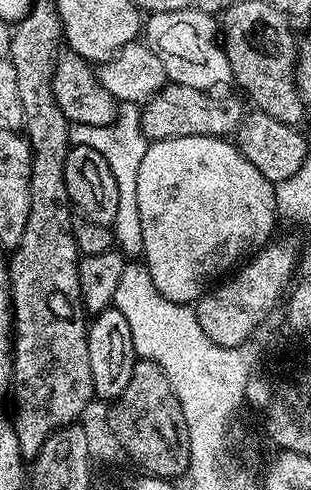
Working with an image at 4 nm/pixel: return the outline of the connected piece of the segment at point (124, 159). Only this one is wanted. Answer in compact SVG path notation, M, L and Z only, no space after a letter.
M126 103L122 111L110 124L92 126L88 123L71 124L69 140L72 146L90 146L98 154L103 155L109 163L109 170L116 180L117 208L116 218L111 226L114 233L115 245L119 252L127 259L134 260L142 256L143 230L141 229L140 208L137 201L136 178L139 177L140 165L144 160L150 142L142 130L142 108L136 103Z

